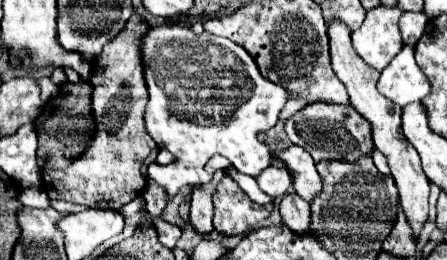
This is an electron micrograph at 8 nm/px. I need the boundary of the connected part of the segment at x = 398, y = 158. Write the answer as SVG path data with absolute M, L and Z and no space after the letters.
M334 21L328 27L328 37L330 37L332 69L334 69L336 77L346 85L352 107L364 119L368 119L372 123L374 145L388 159L388 165L390 165L390 171L392 171L390 175L394 177L394 181L398 185L398 191L400 191L400 203L402 203L404 215L406 215L406 219L408 219L408 223L412 227L412 237L418 239L420 231L424 229L424 225L428 221L428 193L430 193L430 187L428 187L428 179L424 177L424 171L420 167L420 157L418 157L416 149L408 143L408 139L402 133L402 127L400 127L402 109L396 103L388 101L384 95L378 93L376 81L378 81L380 73L376 69L372 69L370 65L366 65L360 59L360 55L354 51L352 41L350 41L350 31L348 31L346 25L342 25L340 21Z

